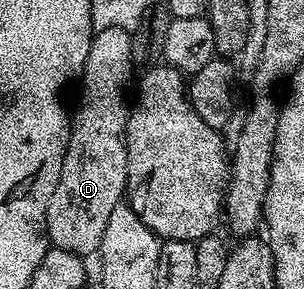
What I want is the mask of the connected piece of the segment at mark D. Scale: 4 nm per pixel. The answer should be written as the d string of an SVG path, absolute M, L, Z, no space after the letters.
M122 28L99 29L90 42L90 54L86 54L84 70L78 80L80 105L70 116L62 174L46 210L51 247L73 252L81 258L88 258L91 252L93 255L99 249L106 221L110 219L114 206L122 203L126 196L126 126L130 111L130 85L133 83L132 68L131 35Z

